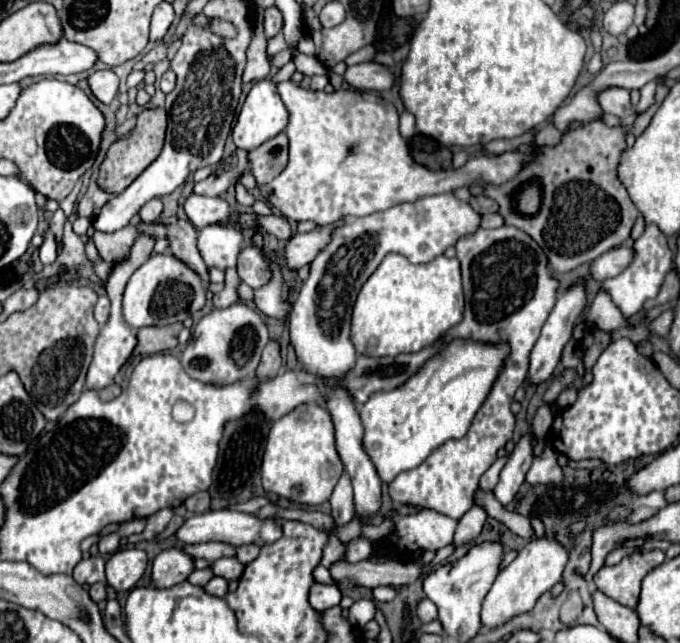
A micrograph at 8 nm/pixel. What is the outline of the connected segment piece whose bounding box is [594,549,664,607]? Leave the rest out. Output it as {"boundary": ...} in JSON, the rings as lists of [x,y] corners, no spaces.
{"boundary":[[[654,549],[648,553],[632,553],[624,557],[618,565],[614,567],[602,567],[594,575],[596,587],[618,601],[624,607],[634,607],[638,603],[638,591],[640,591],[640,581],[646,577],[648,571],[658,567],[664,561],[664,553]]]}

